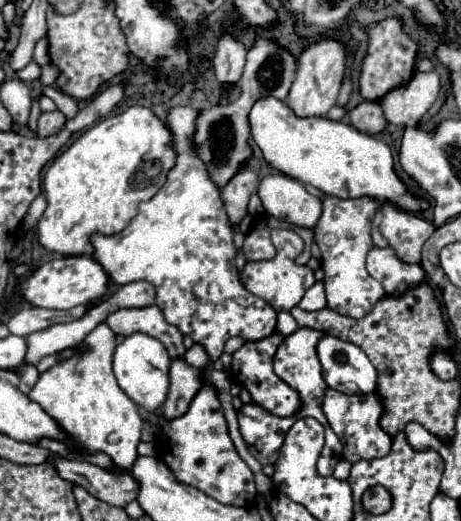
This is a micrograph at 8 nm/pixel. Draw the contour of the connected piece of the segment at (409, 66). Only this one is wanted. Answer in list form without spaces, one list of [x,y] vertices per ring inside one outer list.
[[[387,17],[367,27],[367,53],[361,61],[359,89],[365,101],[381,101],[393,89],[405,87],[415,73],[415,57],[419,43],[403,31],[403,21],[399,17]]]

